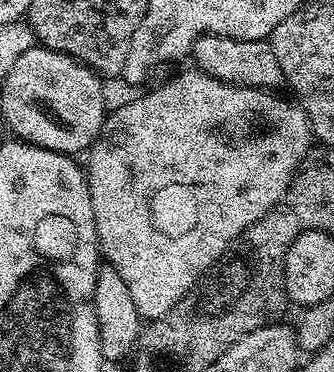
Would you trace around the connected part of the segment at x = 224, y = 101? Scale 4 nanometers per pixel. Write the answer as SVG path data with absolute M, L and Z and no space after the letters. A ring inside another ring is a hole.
M191 70L172 77L167 84L162 84L159 88L154 88L151 92L120 105L115 112L113 109L107 115L100 134L88 149L86 164L84 160L88 194L92 194L92 210L96 218L96 234L101 255L105 263L114 268L116 274L120 274L120 278L124 278L124 283L128 285L128 291L132 294L132 302L136 302L136 310L143 321L158 320L164 314L168 314L168 310L172 310L172 306L176 306L180 298L188 295L190 289L229 250L235 238L244 230L248 230L248 226L260 222L260 218L264 218L268 210L272 210L282 201L302 161L310 155L312 151L310 117L306 115L297 99L289 95L286 95L287 97L278 95L282 94L269 88L245 88L239 84L225 84L223 80L212 78L206 72Z

